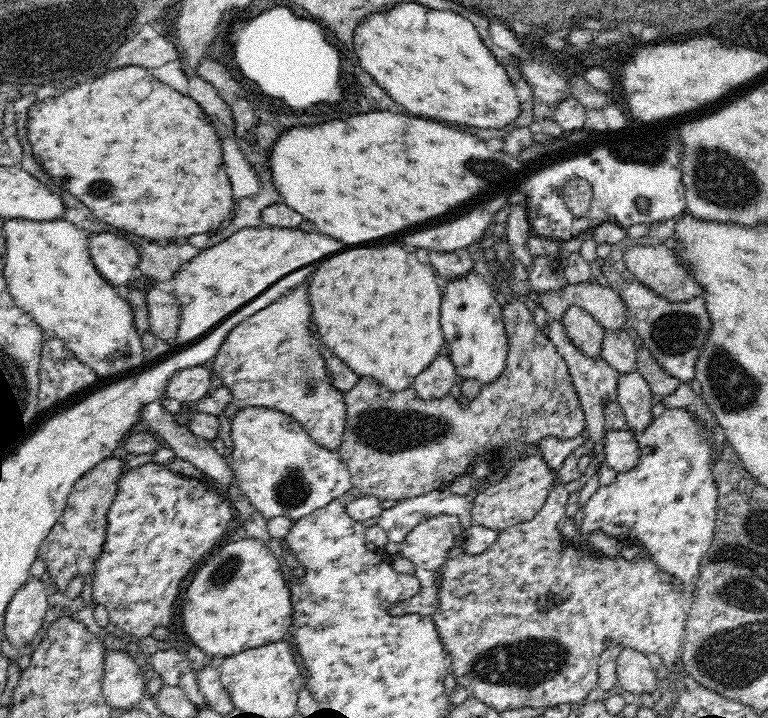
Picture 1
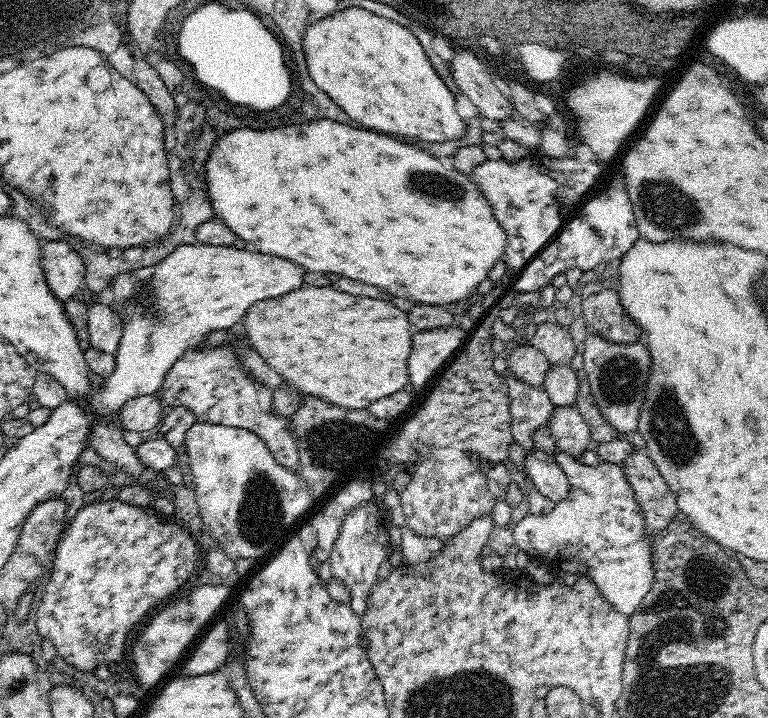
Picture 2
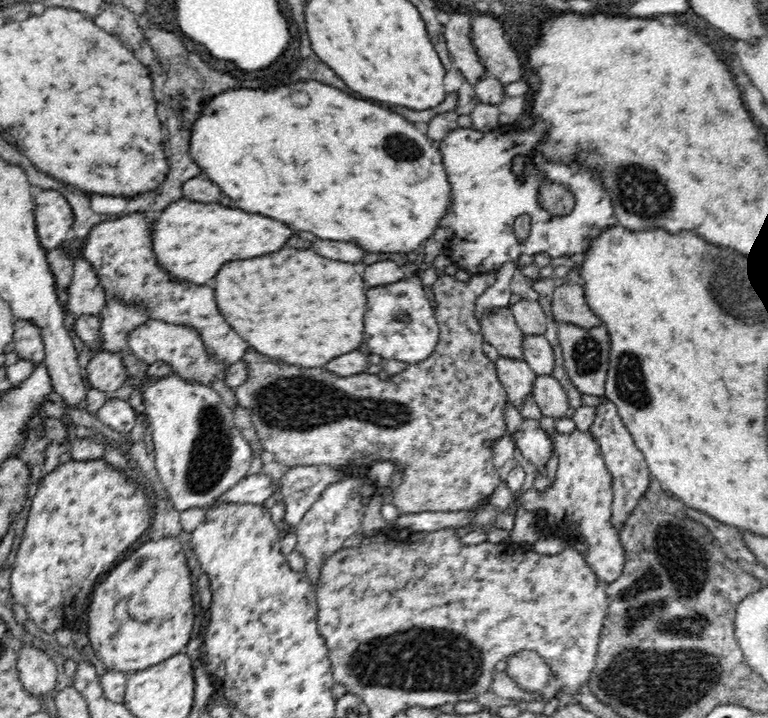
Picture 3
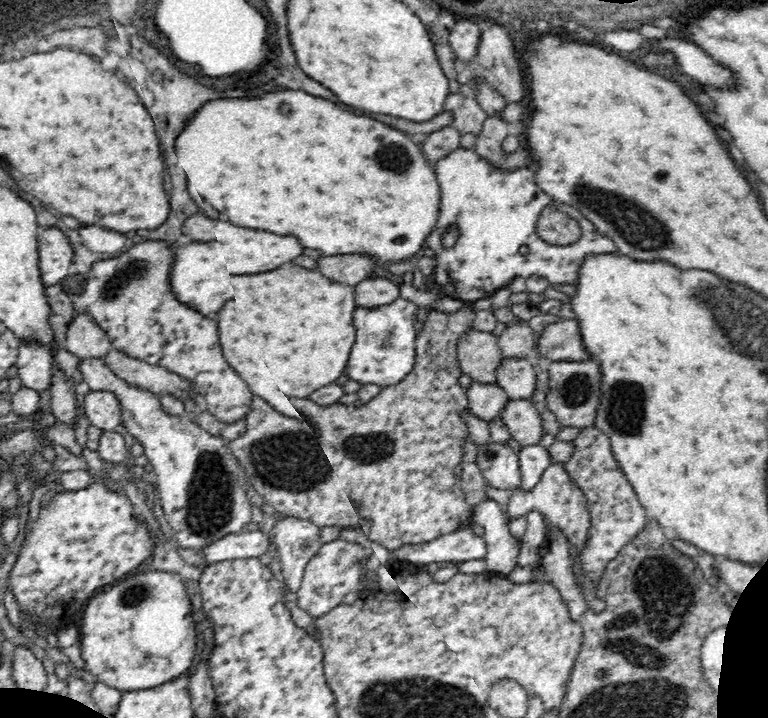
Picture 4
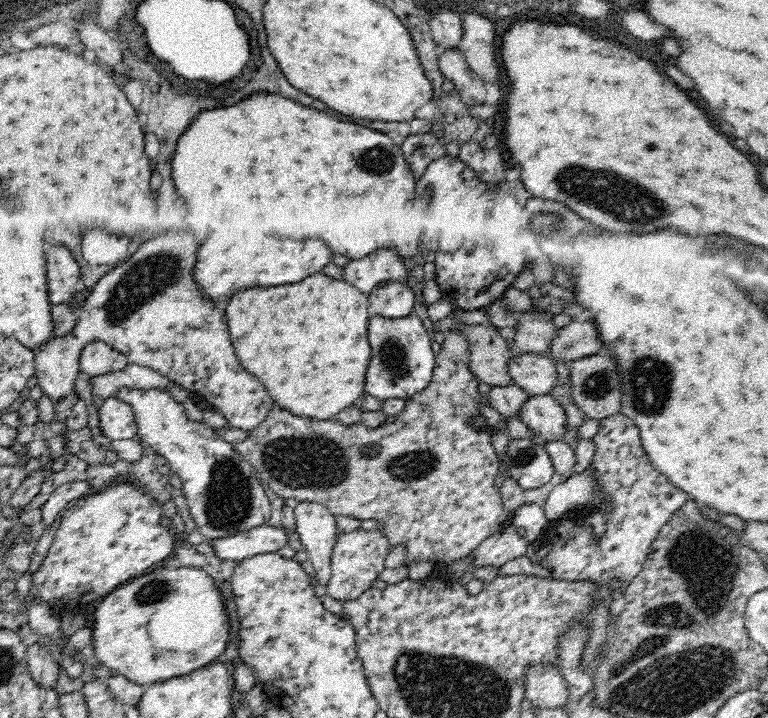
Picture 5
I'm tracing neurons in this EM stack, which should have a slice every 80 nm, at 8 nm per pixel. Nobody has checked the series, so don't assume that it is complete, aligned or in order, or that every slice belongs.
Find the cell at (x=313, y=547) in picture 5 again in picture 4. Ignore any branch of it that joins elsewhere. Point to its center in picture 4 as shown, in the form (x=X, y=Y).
(x=297, y=541)

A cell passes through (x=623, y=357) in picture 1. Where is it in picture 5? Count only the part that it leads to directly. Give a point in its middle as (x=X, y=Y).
(x=535, y=373)

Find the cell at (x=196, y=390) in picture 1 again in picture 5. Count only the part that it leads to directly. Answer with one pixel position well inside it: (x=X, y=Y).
(x=116, y=418)

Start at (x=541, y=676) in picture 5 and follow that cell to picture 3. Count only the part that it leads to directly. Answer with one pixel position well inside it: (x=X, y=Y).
(x=526, y=667)

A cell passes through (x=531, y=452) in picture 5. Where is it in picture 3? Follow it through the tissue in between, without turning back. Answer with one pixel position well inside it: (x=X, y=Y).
(x=530, y=440)

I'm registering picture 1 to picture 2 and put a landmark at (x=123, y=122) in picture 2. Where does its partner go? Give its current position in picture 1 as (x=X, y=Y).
(x=166, y=126)

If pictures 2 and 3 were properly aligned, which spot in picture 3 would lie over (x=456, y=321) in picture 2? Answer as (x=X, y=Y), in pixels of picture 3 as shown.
(x=413, y=280)

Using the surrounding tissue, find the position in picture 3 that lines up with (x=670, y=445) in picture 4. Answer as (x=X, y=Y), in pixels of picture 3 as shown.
(x=663, y=406)

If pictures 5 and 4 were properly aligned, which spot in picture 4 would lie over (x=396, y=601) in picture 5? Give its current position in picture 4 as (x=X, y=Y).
(x=363, y=617)

